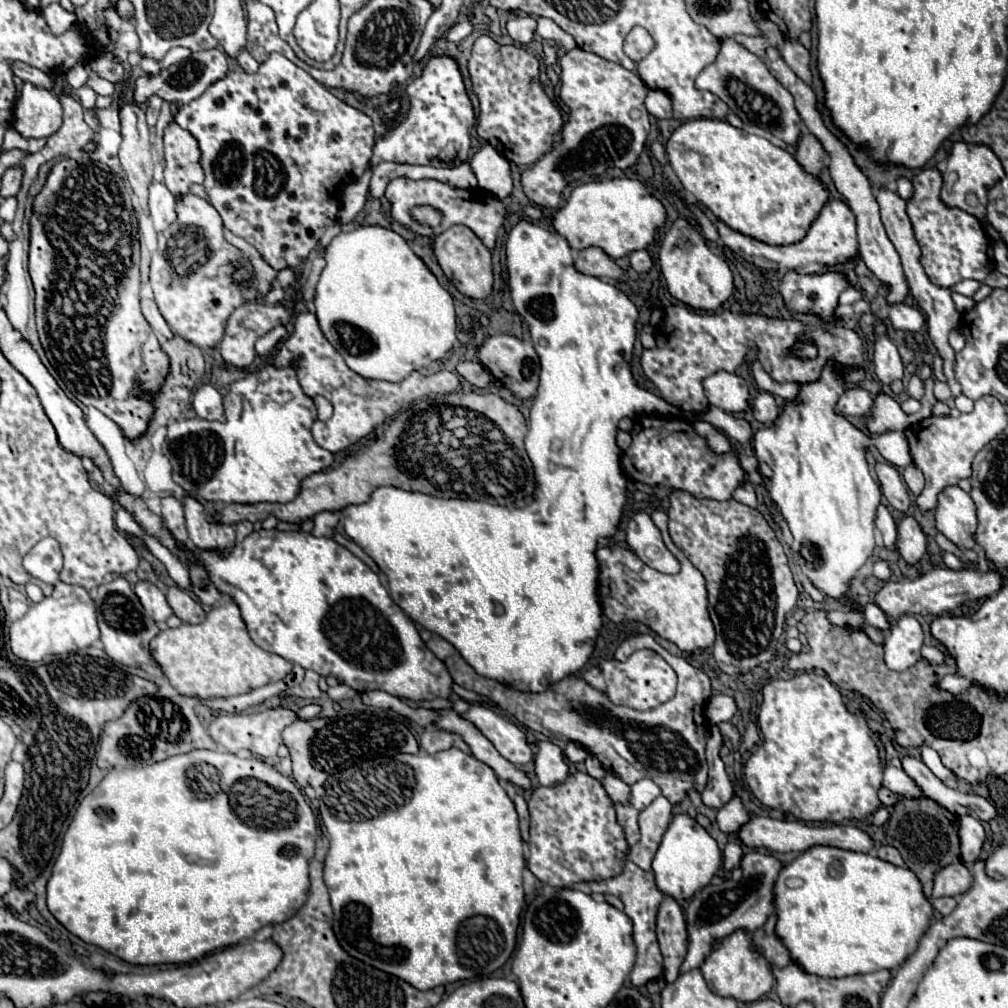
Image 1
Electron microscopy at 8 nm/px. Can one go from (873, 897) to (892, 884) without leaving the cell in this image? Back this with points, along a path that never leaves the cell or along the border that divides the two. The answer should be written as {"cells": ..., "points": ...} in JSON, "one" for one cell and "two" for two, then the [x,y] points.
{"cells":"one","points":[[882,892]]}

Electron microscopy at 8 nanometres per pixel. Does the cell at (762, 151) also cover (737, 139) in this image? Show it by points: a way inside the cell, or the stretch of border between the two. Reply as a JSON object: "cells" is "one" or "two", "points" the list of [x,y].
{"cells":"one","points":[[750,146]]}

